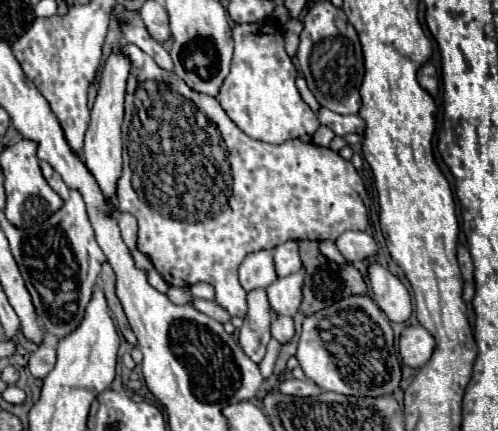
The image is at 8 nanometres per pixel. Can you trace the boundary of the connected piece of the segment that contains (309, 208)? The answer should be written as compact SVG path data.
M125 42L121 46L121 54L125 54L131 60L131 72L127 78L127 92L125 92L125 124L123 124L123 142L125 142L125 152L123 152L123 176L119 178L119 186L117 186L117 208L121 212L129 212L137 218L139 222L139 232L137 232L137 248L149 256L149 260L153 262L155 270L163 276L163 280L169 286L193 286L197 282L207 282L215 288L215 304L219 304L221 308L225 308L231 316L245 316L247 314L247 302L245 296L247 292L241 288L239 280L237 280L237 268L243 262L243 258L251 252L259 252L259 250L267 250L267 248L275 248L279 244L288 240L332 240L335 241L337 236L341 236L347 230L365 230L369 224L369 216L365 210L365 204L361 200L359 194L365 194L365 186L361 176L357 174L357 170L353 168L351 162L343 160L337 152L333 152L331 148L325 146L317 146L311 142L303 142L303 140L287 140L279 146L267 144L267 142L259 142L249 138L247 134L243 134L233 122L231 118L225 114L225 110L219 106L219 102L207 94L199 94L195 90L191 90L183 80L179 80L173 72L167 72L163 68L159 68L151 56L147 56L141 48L137 48L135 44Z

